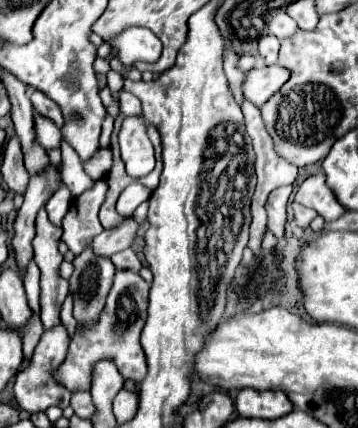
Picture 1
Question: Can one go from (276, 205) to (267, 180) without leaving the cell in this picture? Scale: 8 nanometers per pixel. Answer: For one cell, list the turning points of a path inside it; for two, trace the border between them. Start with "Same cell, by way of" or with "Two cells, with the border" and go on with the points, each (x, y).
Two cells, with the border (267, 230), (267, 213), (265, 210), (265, 204), (268, 195), (278, 187), (293, 185)

